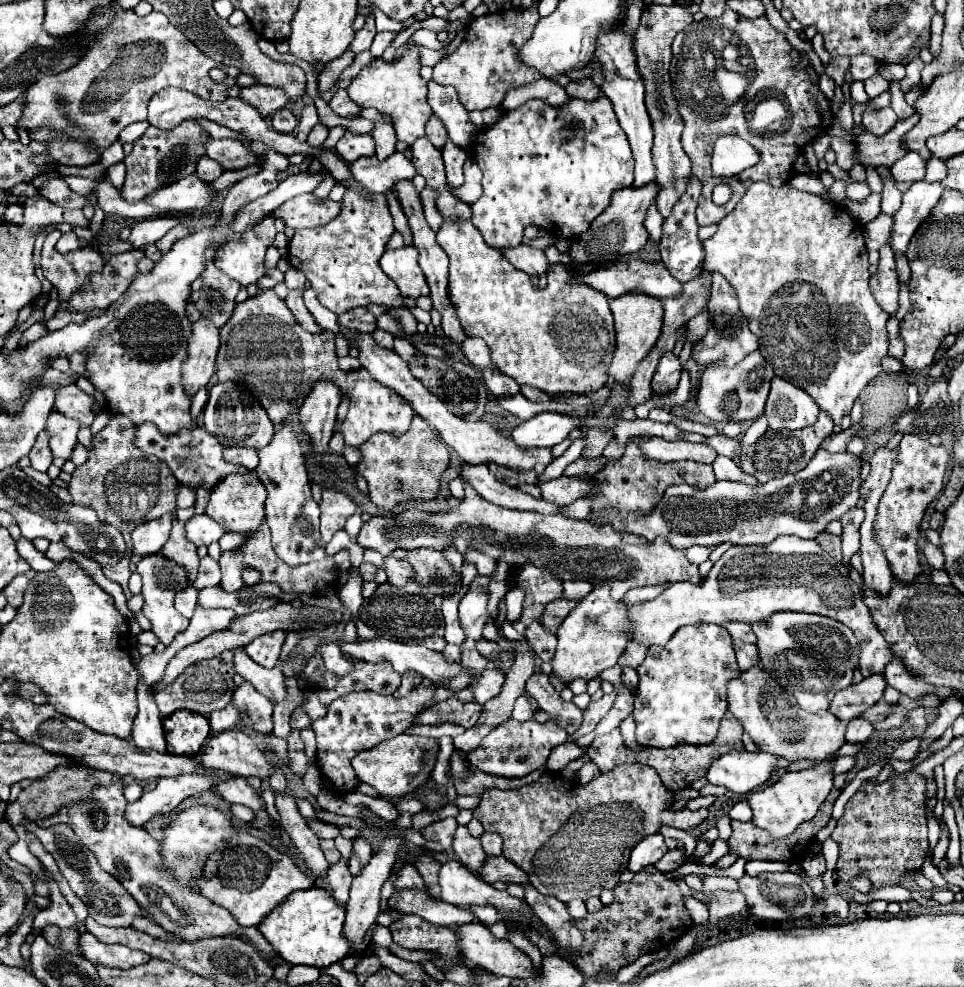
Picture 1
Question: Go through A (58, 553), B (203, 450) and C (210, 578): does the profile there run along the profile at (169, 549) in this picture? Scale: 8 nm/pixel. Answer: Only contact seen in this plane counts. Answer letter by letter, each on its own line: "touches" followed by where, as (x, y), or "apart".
A: apart
B: apart
C: touches (197, 570)

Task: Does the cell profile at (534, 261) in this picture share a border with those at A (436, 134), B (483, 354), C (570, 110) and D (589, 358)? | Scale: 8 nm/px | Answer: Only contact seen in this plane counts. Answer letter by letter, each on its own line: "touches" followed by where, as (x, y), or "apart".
A: apart
B: apart
C: touches (511, 247)
D: touches (513, 264)

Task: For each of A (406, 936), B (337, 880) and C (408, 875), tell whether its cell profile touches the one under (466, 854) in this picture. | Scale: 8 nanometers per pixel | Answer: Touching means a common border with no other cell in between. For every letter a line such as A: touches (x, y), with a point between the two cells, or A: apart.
A: apart
B: apart
C: apart

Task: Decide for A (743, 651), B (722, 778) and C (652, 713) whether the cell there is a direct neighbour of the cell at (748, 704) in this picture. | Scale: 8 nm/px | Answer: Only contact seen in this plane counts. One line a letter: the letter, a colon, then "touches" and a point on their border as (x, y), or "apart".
A: touches (751, 666)
B: touches (770, 753)
C: touches (726, 691)

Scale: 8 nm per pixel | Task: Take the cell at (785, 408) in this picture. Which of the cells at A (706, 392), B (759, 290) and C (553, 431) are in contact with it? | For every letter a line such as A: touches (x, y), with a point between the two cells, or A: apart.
A: touches (768, 394)
B: touches (799, 387)
C: apart

